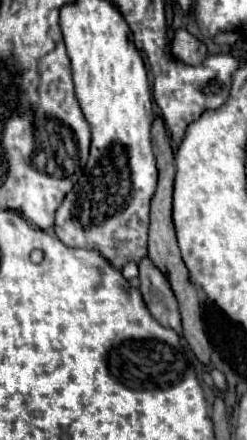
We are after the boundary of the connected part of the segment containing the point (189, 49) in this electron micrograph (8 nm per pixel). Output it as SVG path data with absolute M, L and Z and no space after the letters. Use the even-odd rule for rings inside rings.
M180 28L176 30L174 40L172 40L172 54L186 64L198 66L206 58L206 46L188 30Z

